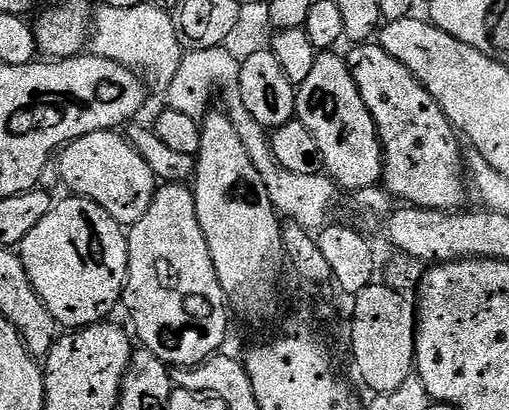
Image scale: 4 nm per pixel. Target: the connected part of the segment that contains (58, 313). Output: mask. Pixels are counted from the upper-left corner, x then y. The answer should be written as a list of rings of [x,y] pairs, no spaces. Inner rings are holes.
[[[68,198],[62,203],[54,202],[47,217],[23,237],[19,254],[35,293],[39,293],[58,324],[65,329],[80,329],[108,320],[112,316],[109,314],[122,302],[122,291],[128,281],[128,241],[126,228],[116,223],[100,205],[90,199]]]

